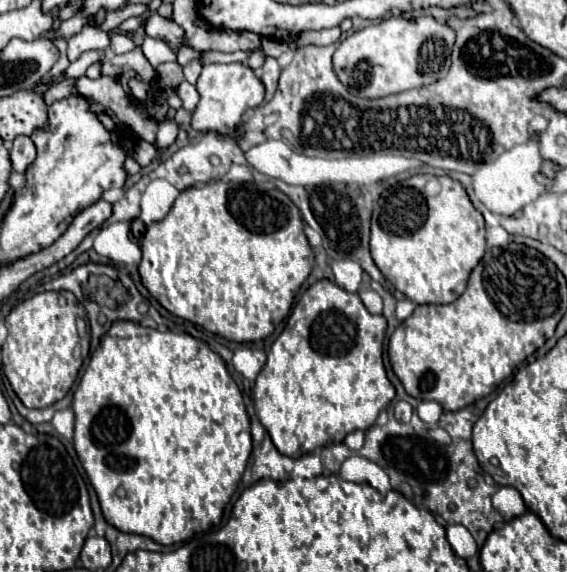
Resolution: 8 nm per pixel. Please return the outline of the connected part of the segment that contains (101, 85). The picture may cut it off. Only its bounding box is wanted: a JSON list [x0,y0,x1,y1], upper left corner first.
[77,75,157,143]

